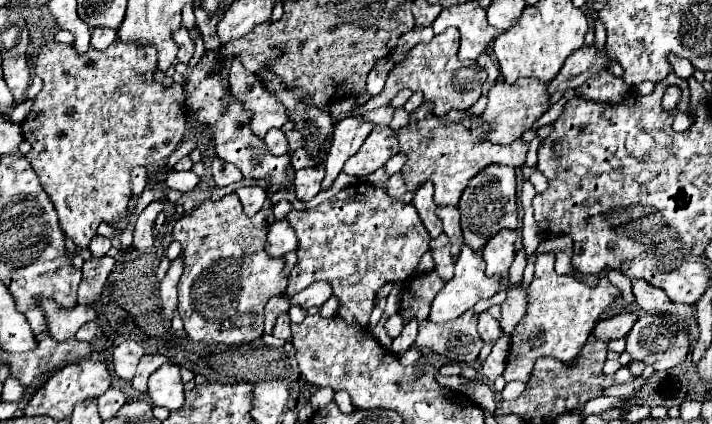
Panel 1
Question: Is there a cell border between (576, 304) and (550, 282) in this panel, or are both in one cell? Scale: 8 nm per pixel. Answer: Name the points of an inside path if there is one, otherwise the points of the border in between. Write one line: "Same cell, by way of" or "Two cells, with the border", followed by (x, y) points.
Same cell, by way of (564, 292)

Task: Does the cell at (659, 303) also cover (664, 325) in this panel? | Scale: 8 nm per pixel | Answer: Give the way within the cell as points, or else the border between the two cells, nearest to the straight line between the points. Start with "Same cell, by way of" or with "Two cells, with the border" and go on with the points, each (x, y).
Two cells, with the border (643, 313), (671, 315), (674, 319), (680, 320), (686, 335), (693, 342)

